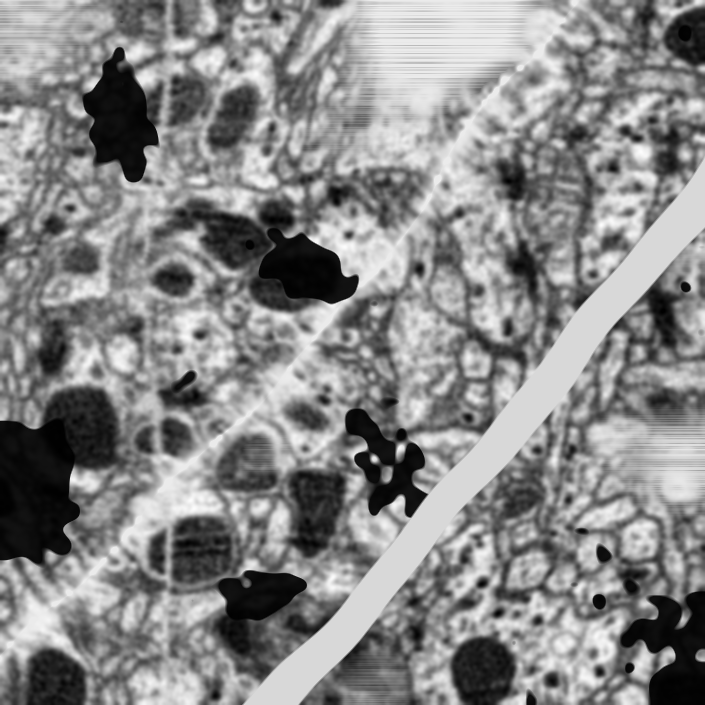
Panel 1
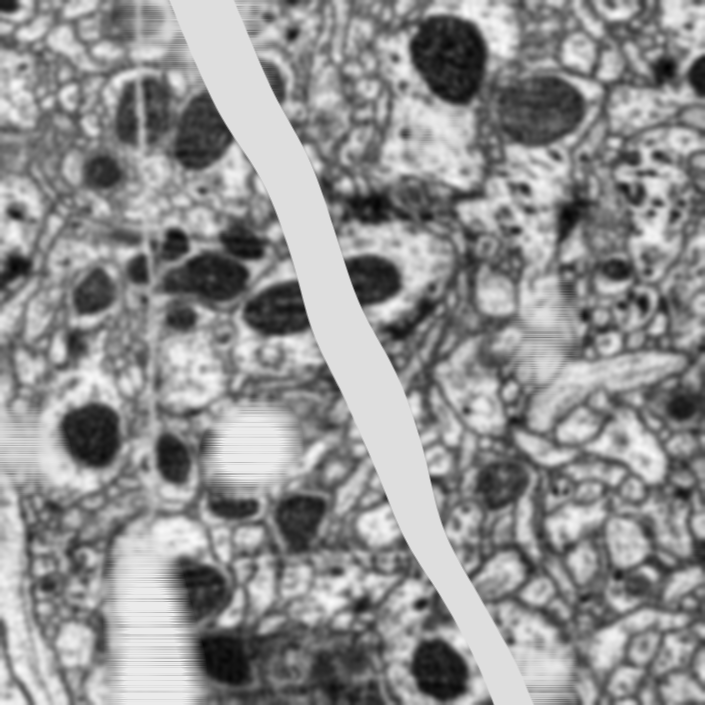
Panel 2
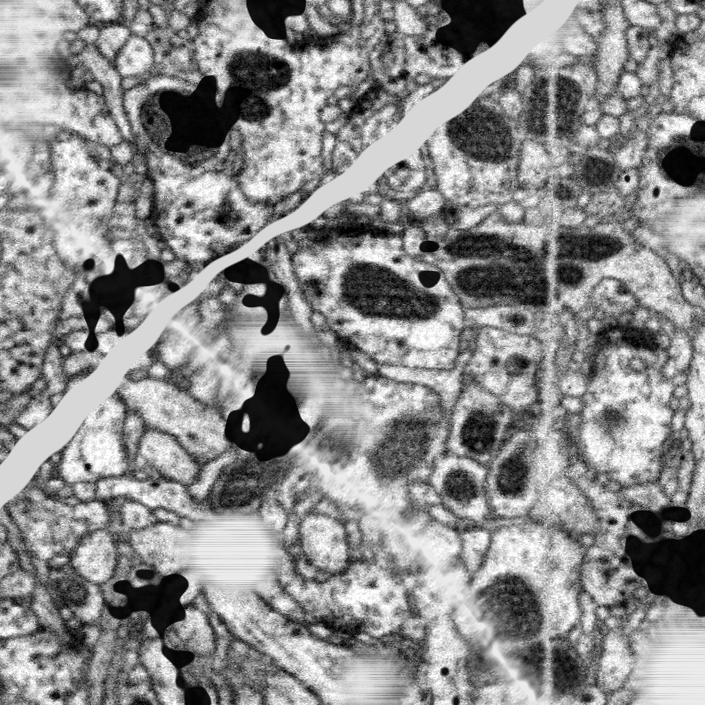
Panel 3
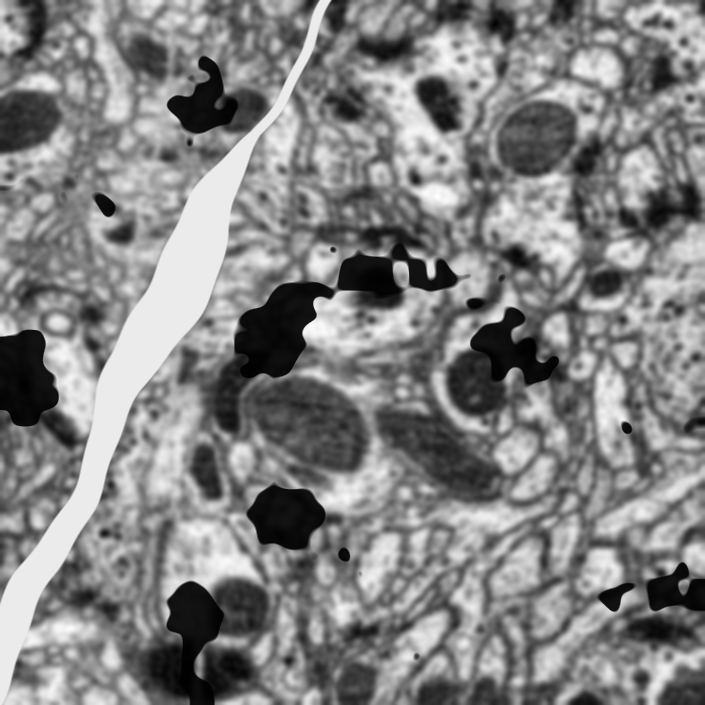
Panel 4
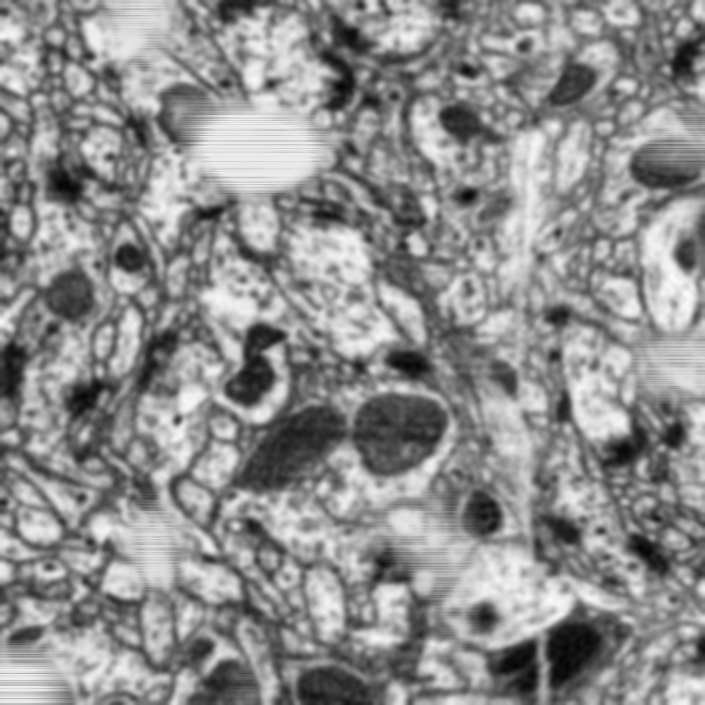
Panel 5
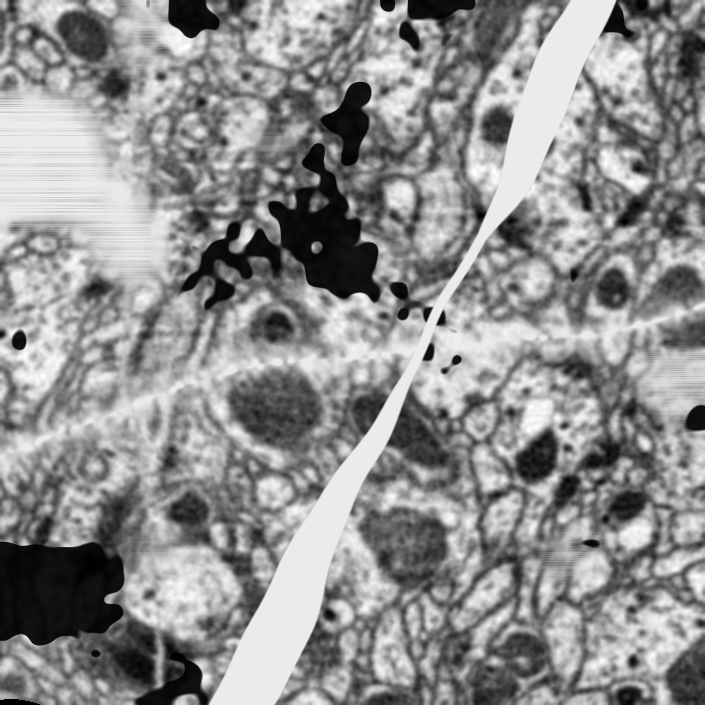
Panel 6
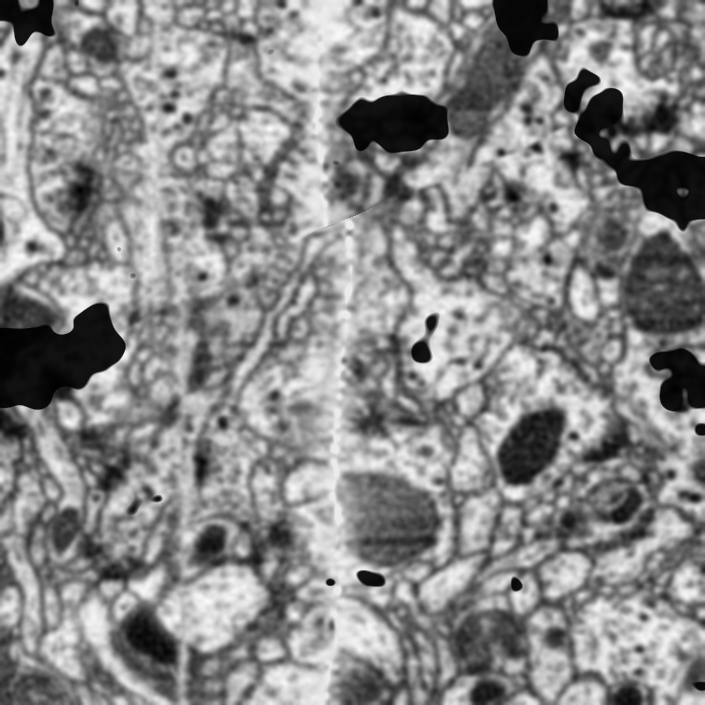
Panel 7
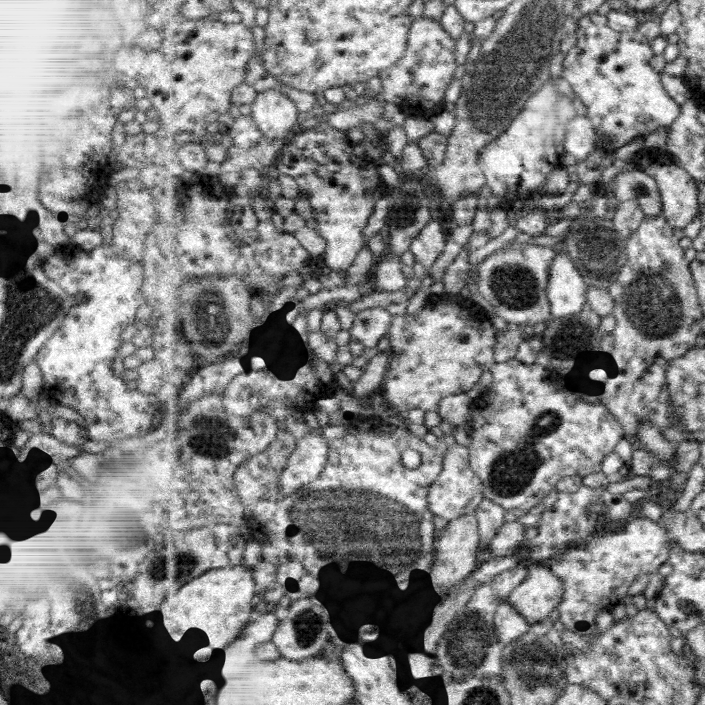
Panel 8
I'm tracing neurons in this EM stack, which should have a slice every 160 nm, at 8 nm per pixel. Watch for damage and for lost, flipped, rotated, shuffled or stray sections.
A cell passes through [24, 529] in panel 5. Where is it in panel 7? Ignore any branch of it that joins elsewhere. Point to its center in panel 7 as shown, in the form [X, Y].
[667, 527]

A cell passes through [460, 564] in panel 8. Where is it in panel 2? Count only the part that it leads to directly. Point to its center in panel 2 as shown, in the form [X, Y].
[582, 425]

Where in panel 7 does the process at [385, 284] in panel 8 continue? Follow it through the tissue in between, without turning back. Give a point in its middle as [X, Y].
[456, 332]

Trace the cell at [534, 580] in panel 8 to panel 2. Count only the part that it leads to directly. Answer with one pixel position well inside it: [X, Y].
[627, 543]

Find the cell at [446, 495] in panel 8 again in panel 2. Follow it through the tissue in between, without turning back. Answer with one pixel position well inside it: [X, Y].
[575, 383]

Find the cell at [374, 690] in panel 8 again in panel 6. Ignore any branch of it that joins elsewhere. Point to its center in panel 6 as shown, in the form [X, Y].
[391, 660]

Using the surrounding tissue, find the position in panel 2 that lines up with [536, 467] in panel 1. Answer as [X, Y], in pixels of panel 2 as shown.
[533, 444]

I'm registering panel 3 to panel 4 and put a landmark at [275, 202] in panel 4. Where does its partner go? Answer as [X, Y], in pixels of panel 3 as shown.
[466, 214]

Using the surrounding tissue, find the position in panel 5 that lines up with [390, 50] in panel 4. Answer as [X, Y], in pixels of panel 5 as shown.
[313, 39]

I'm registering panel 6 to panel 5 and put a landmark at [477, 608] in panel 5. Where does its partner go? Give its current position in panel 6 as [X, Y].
[209, 588]

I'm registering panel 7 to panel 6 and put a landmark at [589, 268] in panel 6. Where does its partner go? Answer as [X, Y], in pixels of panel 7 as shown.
[579, 242]

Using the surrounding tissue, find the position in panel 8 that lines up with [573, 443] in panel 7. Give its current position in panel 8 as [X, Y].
[561, 456]

